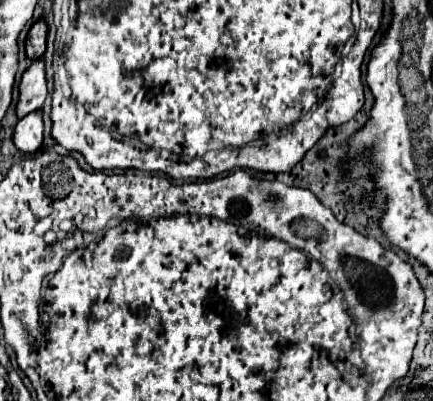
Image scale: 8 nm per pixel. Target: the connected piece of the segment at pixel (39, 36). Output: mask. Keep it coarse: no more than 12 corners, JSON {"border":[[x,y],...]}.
{"border":[[40,19],[26,41],[28,59],[38,59],[46,49],[48,25]]}

